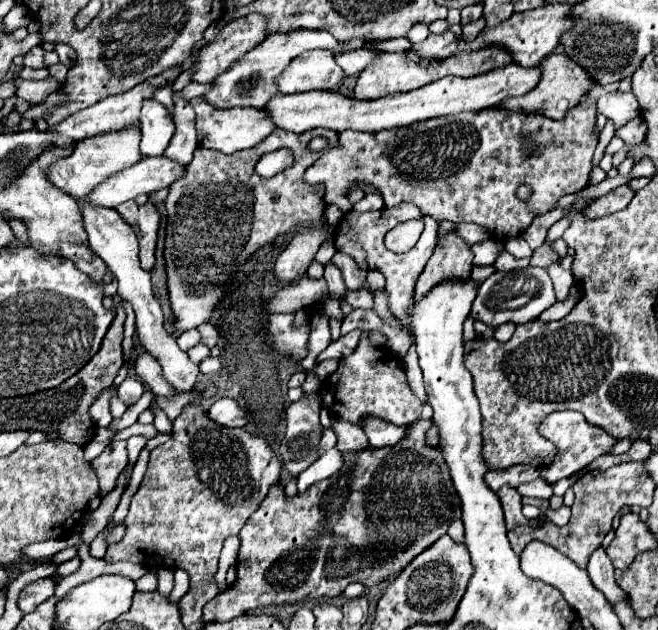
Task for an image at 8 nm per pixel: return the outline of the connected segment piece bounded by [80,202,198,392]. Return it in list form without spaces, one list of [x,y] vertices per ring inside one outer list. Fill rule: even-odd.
[[[80,204],[80,212],[84,218],[84,228],[88,232],[90,238],[90,248],[94,254],[98,254],[110,268],[110,272],[116,276],[118,280],[118,294],[120,298],[128,300],[134,308],[136,314],[136,336],[138,342],[144,350],[148,350],[162,366],[164,372],[164,380],[170,384],[170,388],[174,392],[190,392],[194,388],[196,376],[198,376],[198,366],[194,362],[190,362],[188,354],[182,352],[176,344],[176,338],[170,336],[164,326],[162,326],[162,310],[160,304],[156,302],[154,294],[152,294],[152,286],[150,286],[150,274],[144,272],[140,268],[138,262],[138,240],[136,240],[136,232],[132,230],[130,224],[126,224],[120,214],[114,208],[100,208],[94,204]]]

